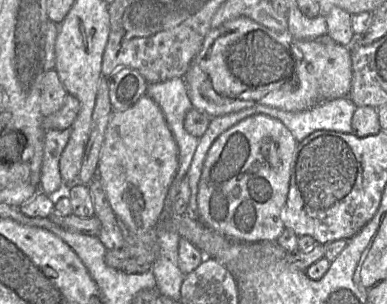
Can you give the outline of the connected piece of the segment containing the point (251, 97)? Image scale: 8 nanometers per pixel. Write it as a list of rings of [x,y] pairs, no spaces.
[[[241,16],[208,31],[201,49],[182,78],[193,107],[211,118],[255,105],[301,112],[326,101],[347,97],[351,87],[352,65],[348,47],[323,44],[315,39],[297,40],[287,30],[276,32]]]

